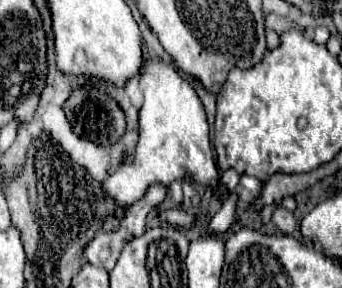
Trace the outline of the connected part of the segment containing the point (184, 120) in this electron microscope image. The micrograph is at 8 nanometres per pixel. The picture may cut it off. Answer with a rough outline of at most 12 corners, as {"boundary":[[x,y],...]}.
{"boundary":[[145,52],[139,142],[103,182],[121,206],[183,176],[217,184],[209,124],[179,70]]}

